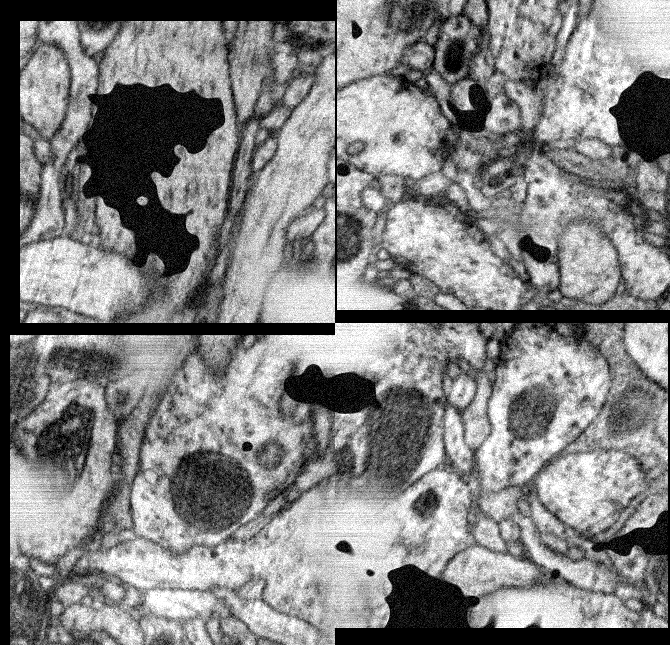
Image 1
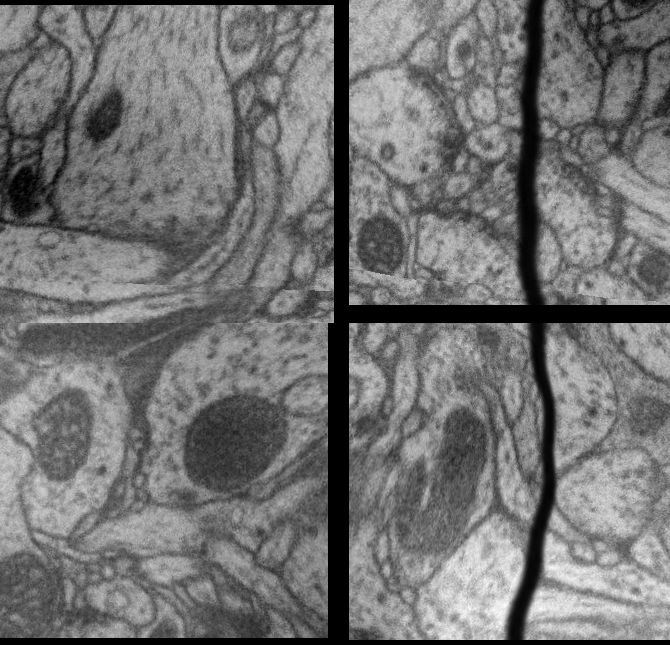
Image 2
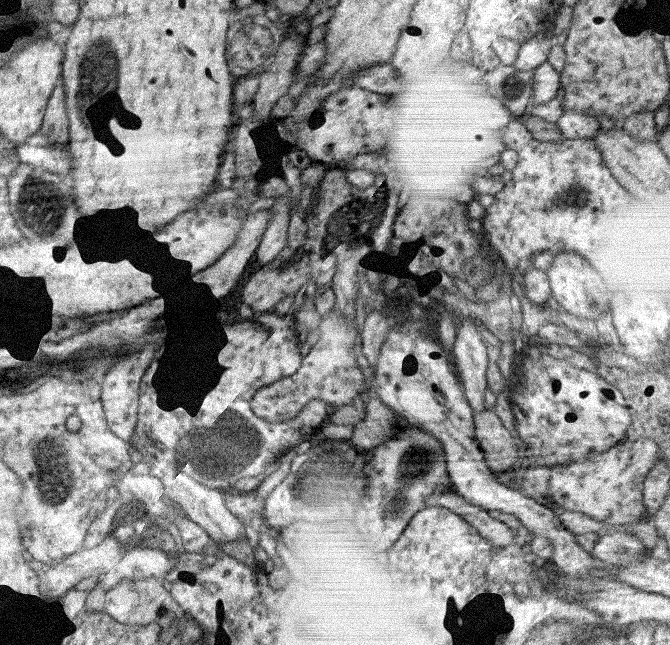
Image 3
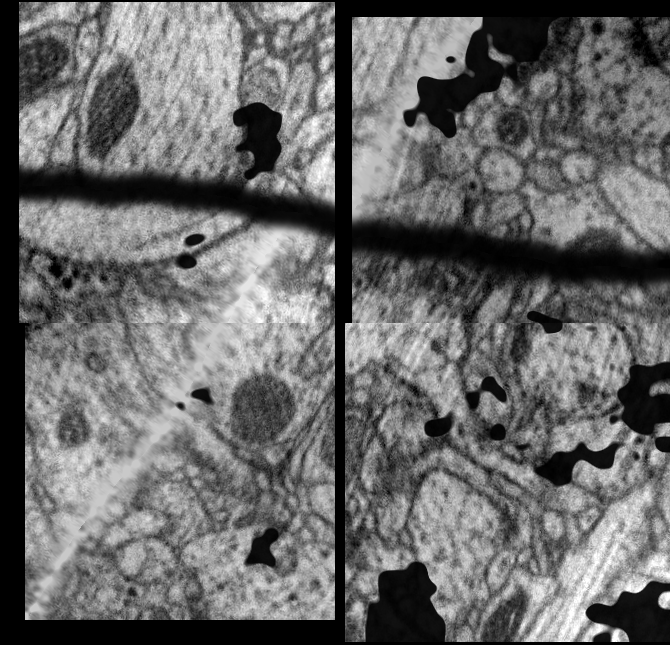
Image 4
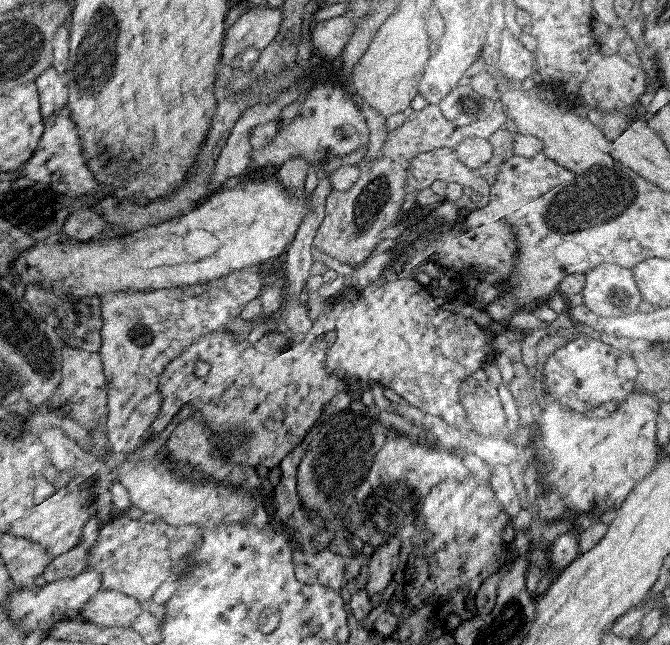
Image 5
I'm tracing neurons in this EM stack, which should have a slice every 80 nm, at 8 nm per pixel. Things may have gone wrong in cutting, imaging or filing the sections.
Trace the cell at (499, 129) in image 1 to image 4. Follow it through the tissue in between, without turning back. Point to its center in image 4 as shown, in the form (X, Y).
(512, 130)

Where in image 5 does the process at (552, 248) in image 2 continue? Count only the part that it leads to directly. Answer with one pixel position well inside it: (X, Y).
(612, 293)

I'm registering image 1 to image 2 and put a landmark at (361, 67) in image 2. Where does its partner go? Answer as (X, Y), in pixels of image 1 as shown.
(341, 76)

